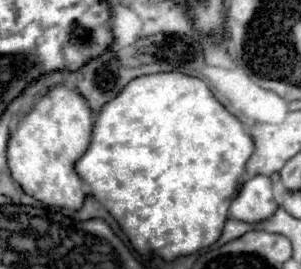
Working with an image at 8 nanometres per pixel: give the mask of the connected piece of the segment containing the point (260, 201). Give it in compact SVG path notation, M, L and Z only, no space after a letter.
M253 176L249 178L237 196L231 202L229 216L243 222L259 222L269 218L277 208L273 198L271 178L269 176Z

